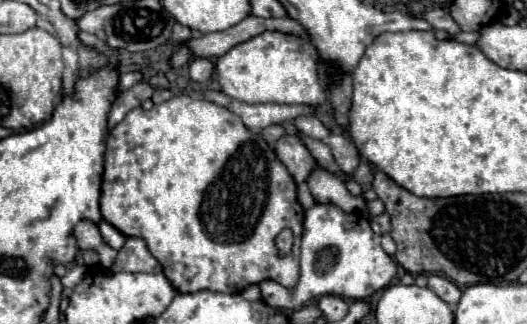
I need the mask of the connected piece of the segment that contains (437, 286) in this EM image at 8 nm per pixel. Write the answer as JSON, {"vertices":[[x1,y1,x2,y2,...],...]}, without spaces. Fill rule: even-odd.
{"vertices":[[430,275,428,277,428,287,442,299,446,301,448,305,456,305,458,299,460,299,460,289,446,277,440,277,440,275]]}

